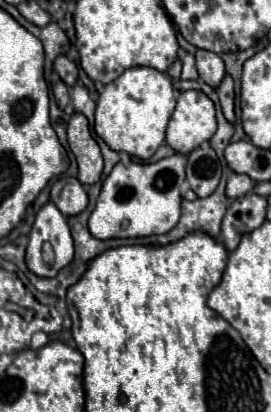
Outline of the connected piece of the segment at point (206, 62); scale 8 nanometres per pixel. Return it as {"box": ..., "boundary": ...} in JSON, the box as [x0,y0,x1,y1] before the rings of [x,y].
{"box":[195,49,225,87],"boundary":[[[197,49],[195,59],[197,59],[199,77],[201,77],[205,83],[217,87],[217,85],[221,83],[223,75],[225,75],[223,59],[221,59],[217,53],[213,53],[213,51],[201,51],[201,49]]]}

